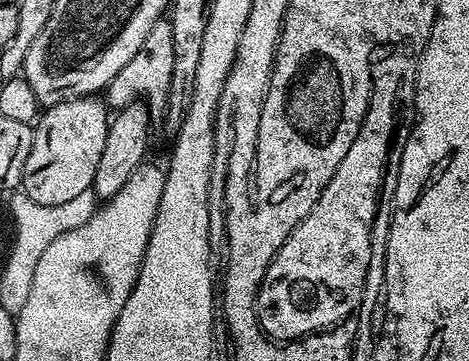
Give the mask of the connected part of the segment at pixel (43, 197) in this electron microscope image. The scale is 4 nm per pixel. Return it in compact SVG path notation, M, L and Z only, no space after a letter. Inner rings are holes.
M96 96L76 97L58 105L50 105L38 116L31 155L27 155L20 183L20 188L35 203L64 203L92 189L95 167L99 167L99 155L103 155L103 143L107 143L111 120L106 102L97 100L101 99Z

